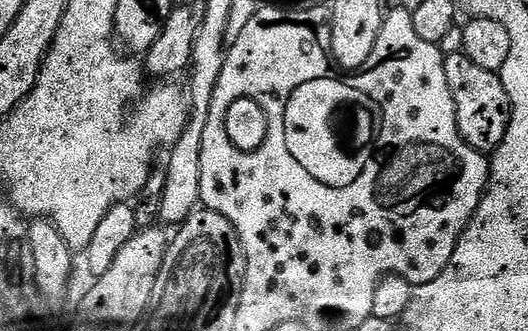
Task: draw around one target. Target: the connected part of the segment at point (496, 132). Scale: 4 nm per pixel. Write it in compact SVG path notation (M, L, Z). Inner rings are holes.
M464 52L445 55L447 84L455 104L457 128L463 140L471 148L492 152L507 136L510 104L507 92L503 92L500 73L496 70L479 68Z

